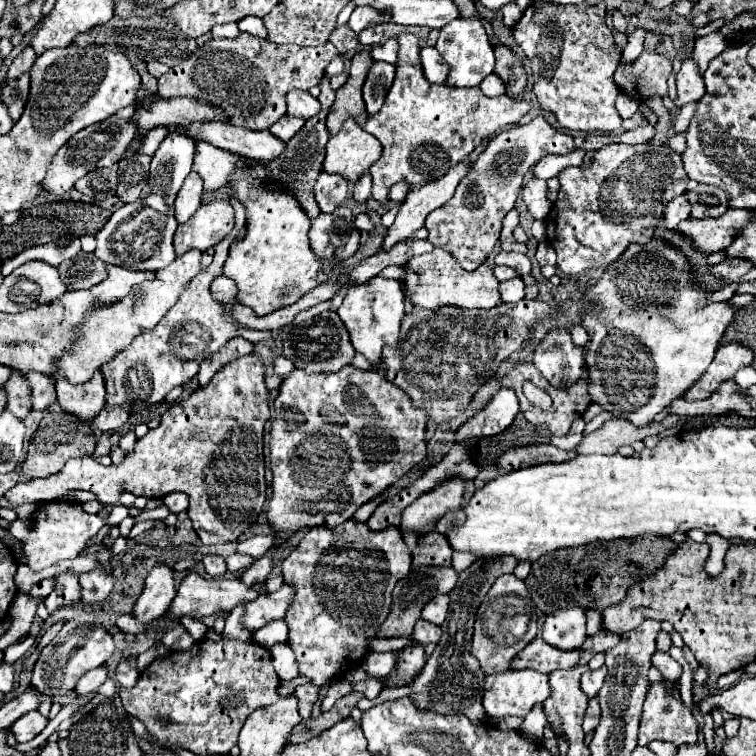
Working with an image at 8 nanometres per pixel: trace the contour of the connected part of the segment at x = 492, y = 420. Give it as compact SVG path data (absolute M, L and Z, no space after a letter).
M502 386L492 400L456 430L456 440L494 436L506 430L518 414L518 396L512 388Z

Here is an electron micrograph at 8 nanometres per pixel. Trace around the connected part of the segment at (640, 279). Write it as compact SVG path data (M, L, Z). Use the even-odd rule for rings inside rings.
M650 238L646 244L632 242L626 252L604 270L600 280L584 290L582 326L590 336L584 346L584 360L588 364L592 402L604 406L608 412L620 414L636 426L646 426L706 372L738 306L732 306L730 300L706 302L712 290L696 284L692 276L694 268L678 246L664 238Z

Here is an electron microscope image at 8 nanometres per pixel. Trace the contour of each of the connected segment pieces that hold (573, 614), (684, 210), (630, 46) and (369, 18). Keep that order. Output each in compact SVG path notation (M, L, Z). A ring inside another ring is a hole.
M582 606L560 608L544 620L542 638L560 650L580 648L586 640L586 610Z
M680 194L678 198L674 198L666 206L666 210L664 210L664 226L666 228L676 228L682 220L690 218L690 210L692 210L692 206L690 206L686 194Z
M636 28L636 30L632 30L628 34L628 44L626 44L624 52L622 52L622 60L624 62L634 62L640 56L640 52L644 48L646 34L648 34L648 30L644 30L644 28Z
M362 6L362 8L356 8L350 16L350 22L348 26L358 34L362 32L368 24L378 24L378 22L388 22L390 18L382 18L382 14L374 14L374 10L370 10L368 6Z

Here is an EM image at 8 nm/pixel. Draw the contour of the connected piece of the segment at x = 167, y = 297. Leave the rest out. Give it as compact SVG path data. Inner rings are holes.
M190 248L170 266L156 270L154 280L146 280L142 284L142 288L146 290L146 298L142 302L142 330L156 326L162 314L166 314L170 306L174 306L180 290L204 270L200 264L200 256L202 252L198 248Z

